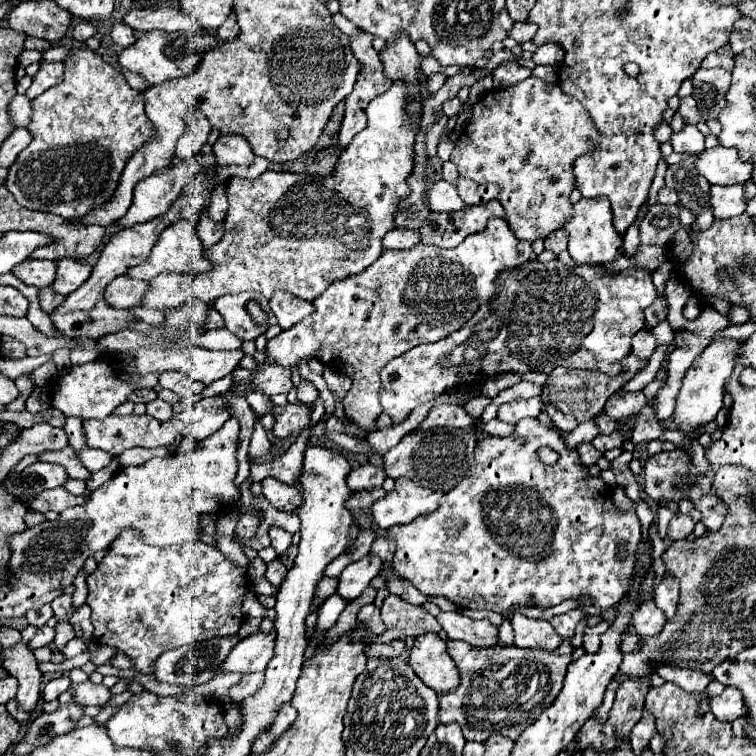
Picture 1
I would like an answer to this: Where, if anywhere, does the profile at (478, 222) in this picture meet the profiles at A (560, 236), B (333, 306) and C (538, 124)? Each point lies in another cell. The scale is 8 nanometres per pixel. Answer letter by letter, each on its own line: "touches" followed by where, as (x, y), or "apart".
A: apart
B: touches (465, 238)
C: touches (502, 206)

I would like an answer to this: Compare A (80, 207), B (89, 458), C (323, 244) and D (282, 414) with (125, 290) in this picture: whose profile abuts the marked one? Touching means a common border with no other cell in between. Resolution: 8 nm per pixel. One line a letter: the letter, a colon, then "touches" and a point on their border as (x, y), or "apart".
A: apart
B: apart
C: touches (145, 292)
D: apart

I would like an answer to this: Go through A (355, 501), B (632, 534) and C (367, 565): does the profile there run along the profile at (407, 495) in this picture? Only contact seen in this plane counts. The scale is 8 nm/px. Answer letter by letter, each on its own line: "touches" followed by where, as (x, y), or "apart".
A: touches (378, 499)
B: touches (418, 515)
C: apart

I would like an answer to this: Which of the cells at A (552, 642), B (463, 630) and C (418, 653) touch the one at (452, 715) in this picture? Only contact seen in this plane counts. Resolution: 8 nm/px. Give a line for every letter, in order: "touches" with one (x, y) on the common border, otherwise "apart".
A: touches (539, 647)
B: touches (474, 646)
C: touches (456, 670)

